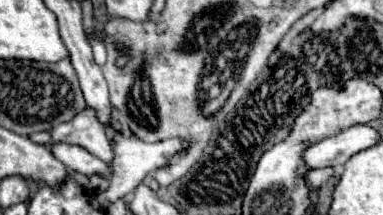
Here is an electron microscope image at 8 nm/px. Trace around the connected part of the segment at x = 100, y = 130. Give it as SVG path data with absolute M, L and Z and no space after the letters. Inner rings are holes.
M85 107L71 121L59 123L55 129L51 129L51 141L67 141L71 145L85 147L107 165L111 165L113 161L113 149L107 137L107 129L99 121L93 107Z

